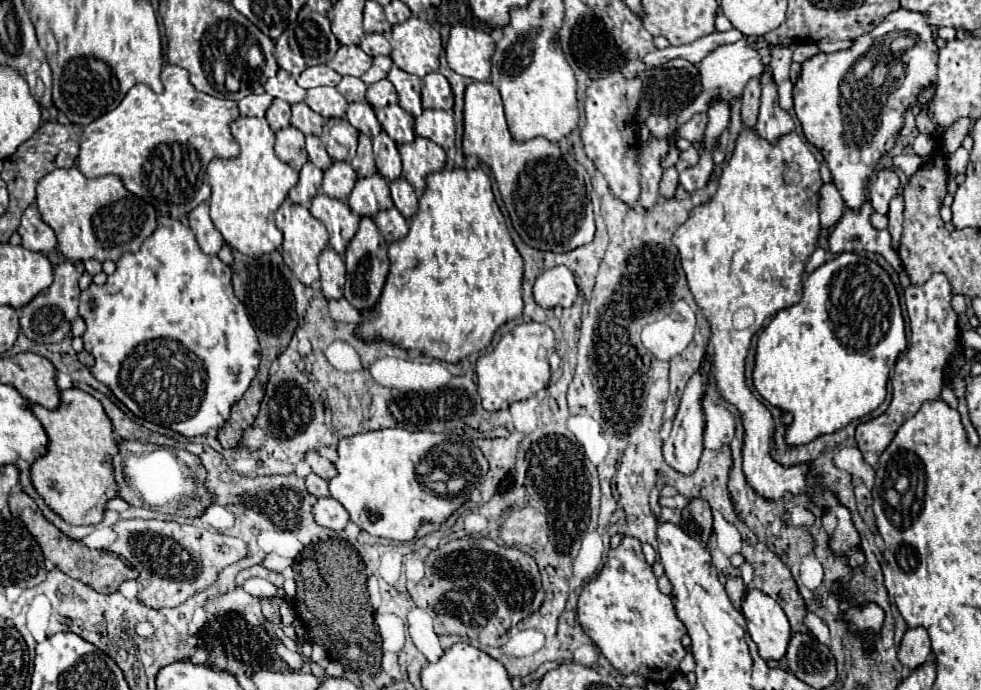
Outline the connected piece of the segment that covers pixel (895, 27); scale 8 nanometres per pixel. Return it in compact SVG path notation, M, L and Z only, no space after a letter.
M899 8L887 14L887 18L875 30L855 38L849 48L831 54L819 52L801 64L797 84L793 86L793 108L805 138L817 150L821 150L831 170L833 184L849 208L857 210L865 202L869 178L875 174L881 156L895 146L895 138L903 128L907 108L917 102L923 88L935 82L935 62L937 44L931 26L927 24L927 14Z

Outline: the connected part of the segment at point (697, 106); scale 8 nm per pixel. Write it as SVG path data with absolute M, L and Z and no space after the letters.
M739 40L735 44L723 44L717 46L711 54L707 54L703 58L703 62L699 62L699 74L701 74L701 84L703 84L703 92L699 94L699 98L689 106L683 109L677 118L677 128L690 120L693 114L697 112L705 112L709 102L715 98L721 98L725 102L731 102L735 98L741 96L743 86L751 80L751 78L759 78L759 74L763 72L763 62L759 58L759 52L751 46L745 44L745 40Z

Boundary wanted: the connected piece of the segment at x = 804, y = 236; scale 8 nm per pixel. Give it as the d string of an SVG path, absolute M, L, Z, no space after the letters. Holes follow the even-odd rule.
M745 128L737 138L735 152L719 178L719 188L711 202L697 206L691 212L691 218L675 232L673 244L679 248L689 288L711 322L709 344L713 348L713 376L717 390L721 398L733 404L741 414L741 454L747 484L765 500L781 500L785 494L809 494L815 506L821 506L825 514L837 518L837 528L829 536L829 550L837 558L845 556L851 568L863 568L865 554L849 510L839 504L827 486L815 480L811 466L783 466L773 460L771 446L775 420L745 384L745 358L753 334L763 328L767 316L775 316L803 296L803 282L807 276L805 266L819 246L821 236L821 186L819 162L795 132L779 138L777 144L769 144L767 140L757 138L755 130ZM739 308L751 308L755 312L753 326L745 330L733 328L733 314Z

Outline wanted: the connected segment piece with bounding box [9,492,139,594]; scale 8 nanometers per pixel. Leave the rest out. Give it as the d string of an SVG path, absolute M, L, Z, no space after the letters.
M25 492L21 494L11 494L11 500L9 500L9 508L13 512L13 516L21 516L21 520L27 524L29 532L35 536L35 540L39 542L45 558L53 560L57 568L61 568L65 574L69 574L71 578L75 580L81 580L85 584L89 584L91 588L95 588L97 592L103 592L103 594L109 594L109 592L115 592L125 580L135 580L139 578L139 572L133 568L133 566L127 566L127 560L125 558L119 558L117 554L113 552L107 552L107 550L91 550L87 546L83 546L79 540L73 540L69 536L65 536L55 524L51 524L43 512L39 510L39 506L35 504L33 498L29 498Z

